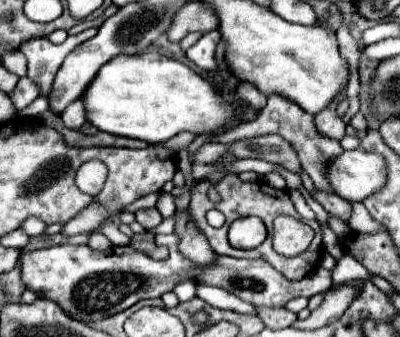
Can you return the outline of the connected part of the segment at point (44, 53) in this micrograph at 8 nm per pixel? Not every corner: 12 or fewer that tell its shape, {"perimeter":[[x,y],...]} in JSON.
{"perimeter":[[97,29],[69,35],[61,45],[33,39],[21,47],[27,77],[49,95],[63,59]]}

